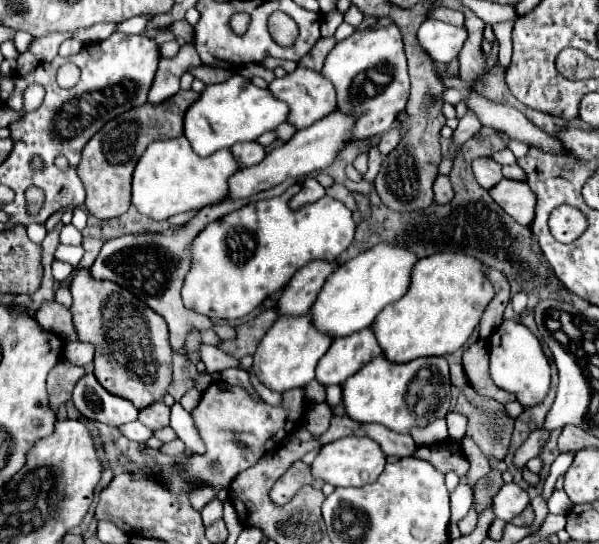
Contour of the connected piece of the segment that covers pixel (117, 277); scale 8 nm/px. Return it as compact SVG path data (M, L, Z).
M300 176L297 178L289 178L287 182L267 190L267 192L261 192L253 198L247 198L247 200L227 200L227 202L221 202L217 206L205 206L205 210L201 210L189 224L185 226L179 226L179 228L169 228L167 232L159 232L159 234L153 234L153 232L141 232L141 234L129 234L129 236L121 236L121 238L115 238L115 240L107 240L95 260L95 264L91 266L91 274L93 278L99 278L99 280L109 280L109 282L115 282L115 284L121 284L123 288L127 288L131 294L135 294L139 300L143 300L149 308L153 308L157 314L161 314L167 324L169 324L169 332L171 332L171 347L174 351L180 354L186 354L187 349L185 346L185 334L191 330L191 328L211 328L211 320L205 318L203 314L197 314L197 312L191 312L183 306L181 302L181 296L179 296L179 290L181 290L181 284L183 284L183 276L187 274L189 270L189 264L191 264L191 258L189 258L189 242L197 236L197 232L201 228L205 228L209 222L213 220L219 220L221 216L249 204L249 202L255 202L255 200L263 200L263 198L271 198L271 196L277 196L281 194L287 186L291 186L297 182L300 182L305 177Z

